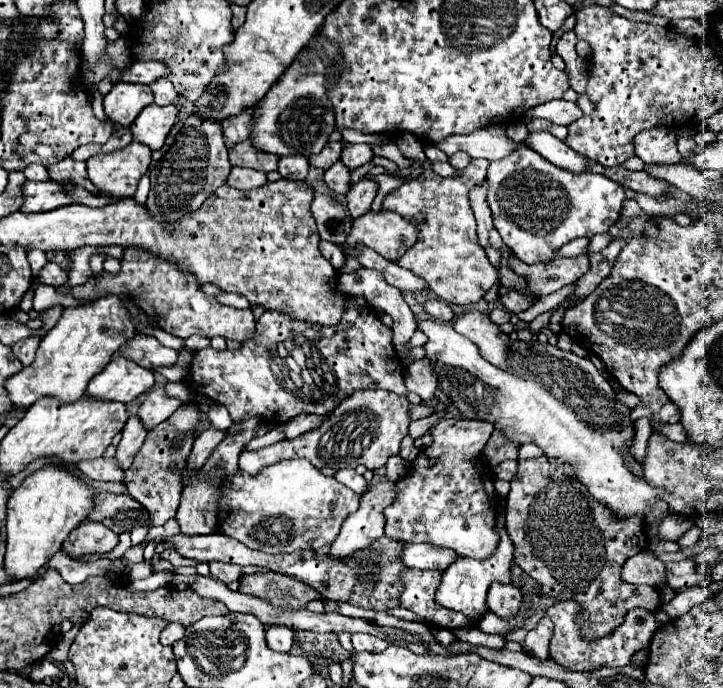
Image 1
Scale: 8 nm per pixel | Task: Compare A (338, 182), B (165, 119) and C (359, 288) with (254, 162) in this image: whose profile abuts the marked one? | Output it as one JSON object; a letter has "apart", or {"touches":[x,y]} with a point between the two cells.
{"A":"apart","B":"apart","C":"apart"}

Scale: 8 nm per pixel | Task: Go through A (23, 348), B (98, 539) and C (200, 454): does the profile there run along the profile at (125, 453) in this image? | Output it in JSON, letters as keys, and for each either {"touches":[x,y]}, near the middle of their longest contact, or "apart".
{"A":"apart","B":"apart","C":"apart"}

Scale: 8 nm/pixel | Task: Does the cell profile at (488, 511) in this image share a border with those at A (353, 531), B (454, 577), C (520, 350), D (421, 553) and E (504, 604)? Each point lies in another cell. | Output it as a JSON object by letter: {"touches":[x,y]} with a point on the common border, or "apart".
{"A":{"touches":[389,505]},"B":{"touches":[494,550]},"C":{"touches":[480,420]},"D":{"touches":[435,545]},"E":"apart"}

